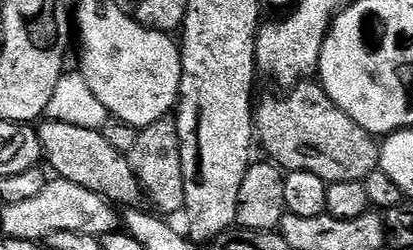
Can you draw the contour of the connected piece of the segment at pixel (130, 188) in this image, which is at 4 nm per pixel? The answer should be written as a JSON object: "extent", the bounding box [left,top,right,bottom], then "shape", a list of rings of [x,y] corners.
{"extent":[41,120,141,204],"shape":[[[47,120],[43,124],[41,137],[45,158],[48,163],[51,161],[58,177],[81,184],[115,204],[138,203],[135,202],[139,198],[139,192],[141,196],[138,173],[134,165],[117,148],[113,148],[113,144],[109,144],[106,133],[59,121]]]}

